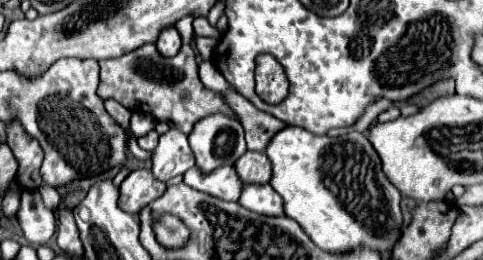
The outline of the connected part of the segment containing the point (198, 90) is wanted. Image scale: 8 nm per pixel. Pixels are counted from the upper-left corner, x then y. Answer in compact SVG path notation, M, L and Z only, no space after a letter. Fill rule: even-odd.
M182 18L178 22L178 32L182 36L182 48L174 58L164 58L156 52L154 44L144 44L124 56L108 58L100 62L100 84L98 84L98 96L102 100L116 100L120 104L134 102L144 112L152 114L158 122L166 122L172 128L178 128L180 132L188 134L192 126L202 120L204 116L212 112L226 112L230 116L232 110L224 104L222 96L204 88L204 84L198 78L198 64L194 58L194 50L190 48L192 40L192 20Z

